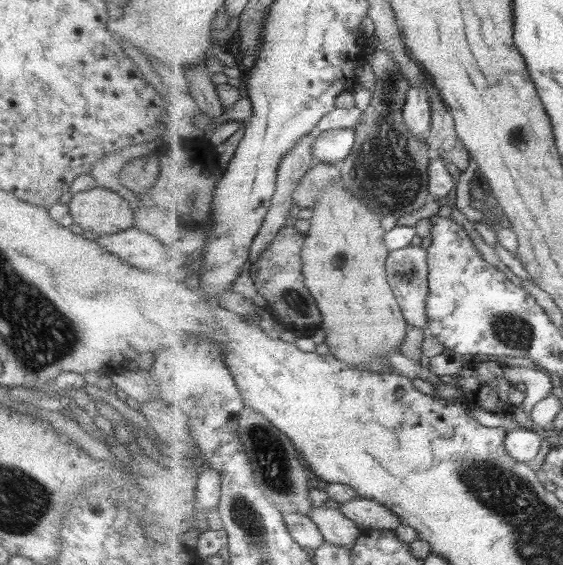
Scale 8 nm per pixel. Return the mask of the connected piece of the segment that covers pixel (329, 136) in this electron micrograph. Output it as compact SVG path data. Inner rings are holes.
M356 128L322 131L315 140L315 164L321 161L338 164L351 156L357 142Z

